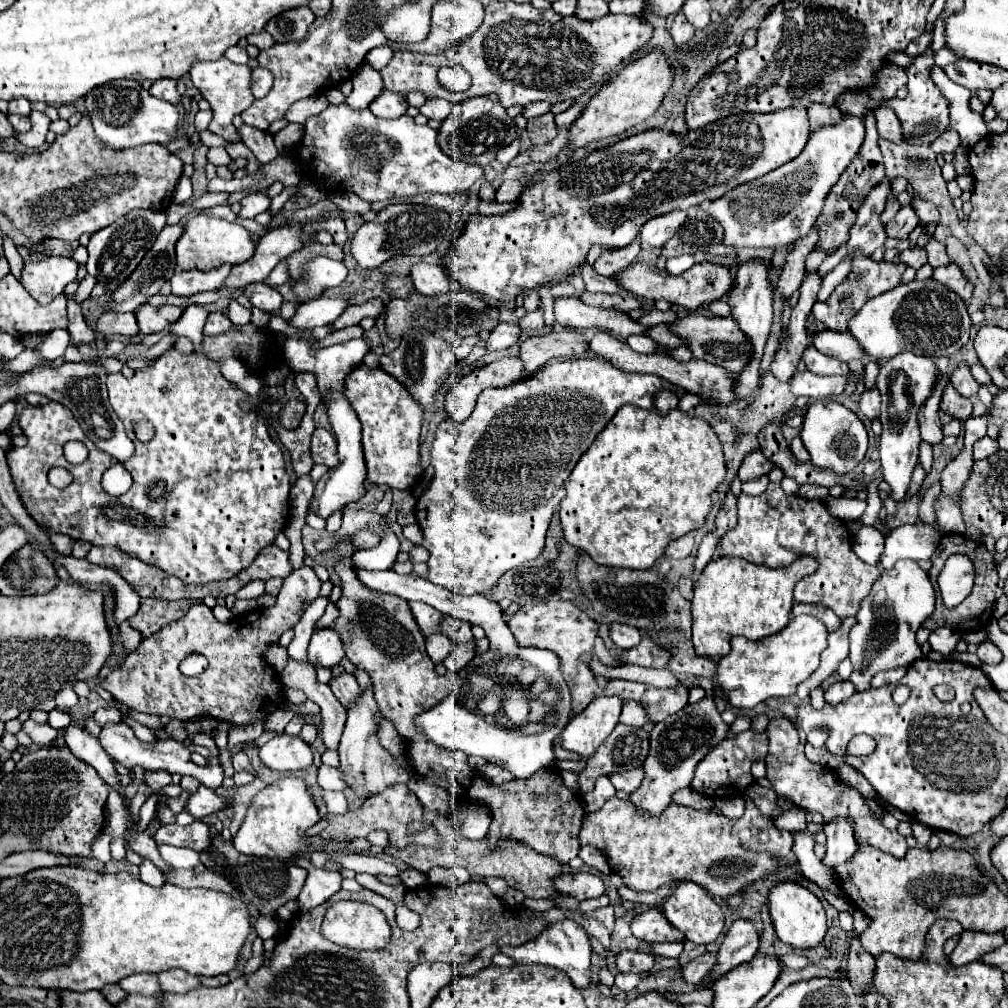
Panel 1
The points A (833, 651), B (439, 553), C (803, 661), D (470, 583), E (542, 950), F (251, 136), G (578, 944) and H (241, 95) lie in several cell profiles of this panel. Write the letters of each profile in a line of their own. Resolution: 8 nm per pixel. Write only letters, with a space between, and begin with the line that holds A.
A
B D
C
E G
F
H

